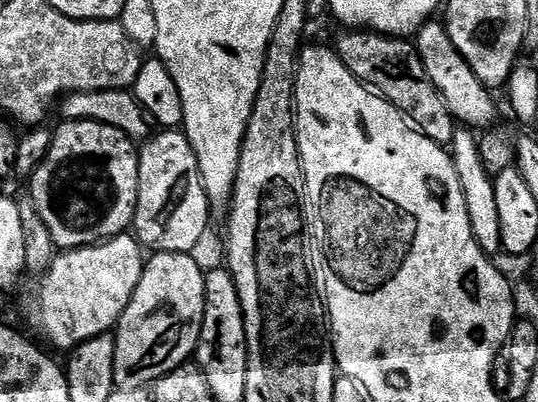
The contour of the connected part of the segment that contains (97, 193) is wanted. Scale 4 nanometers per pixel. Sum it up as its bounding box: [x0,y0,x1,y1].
[27,121,139,250]

